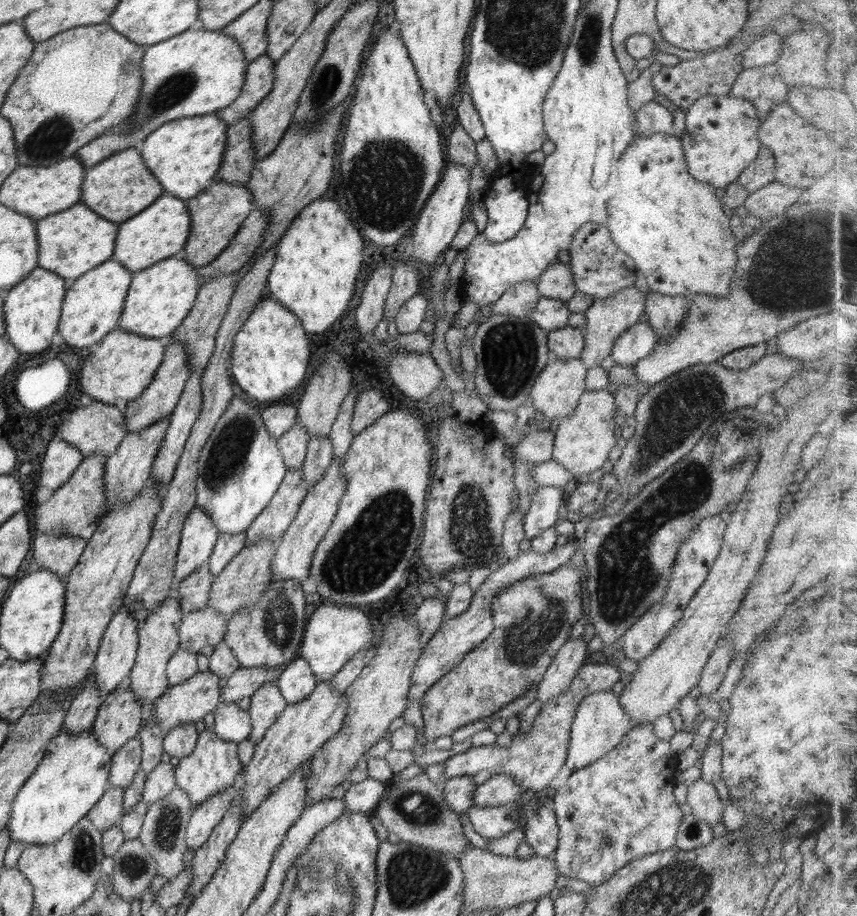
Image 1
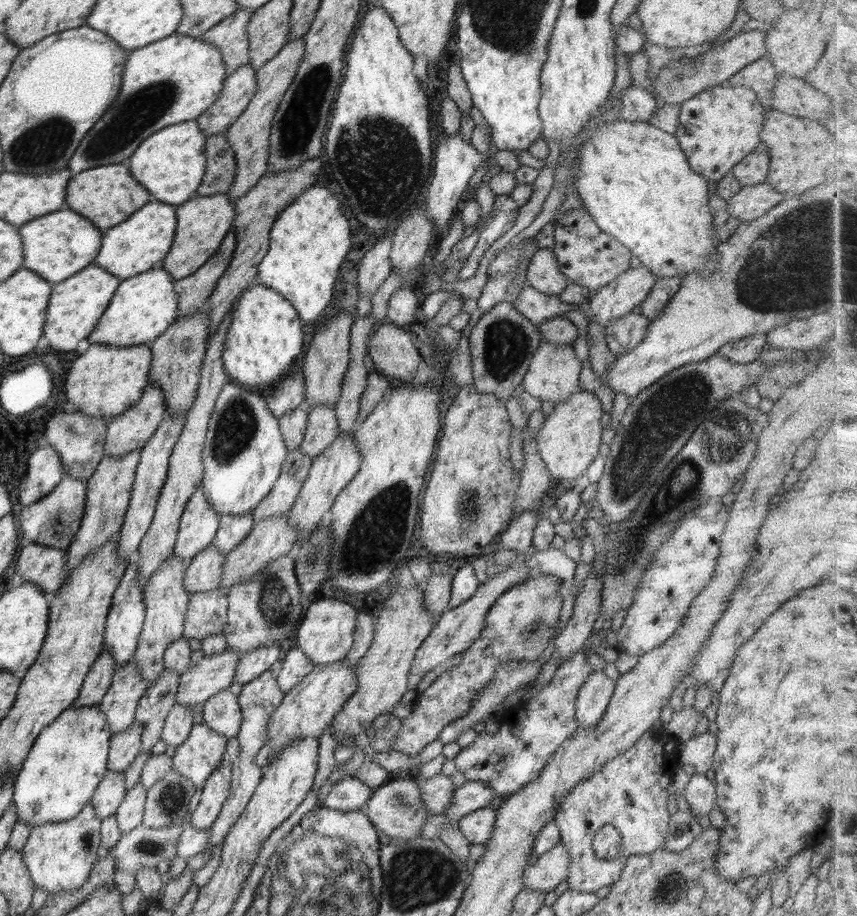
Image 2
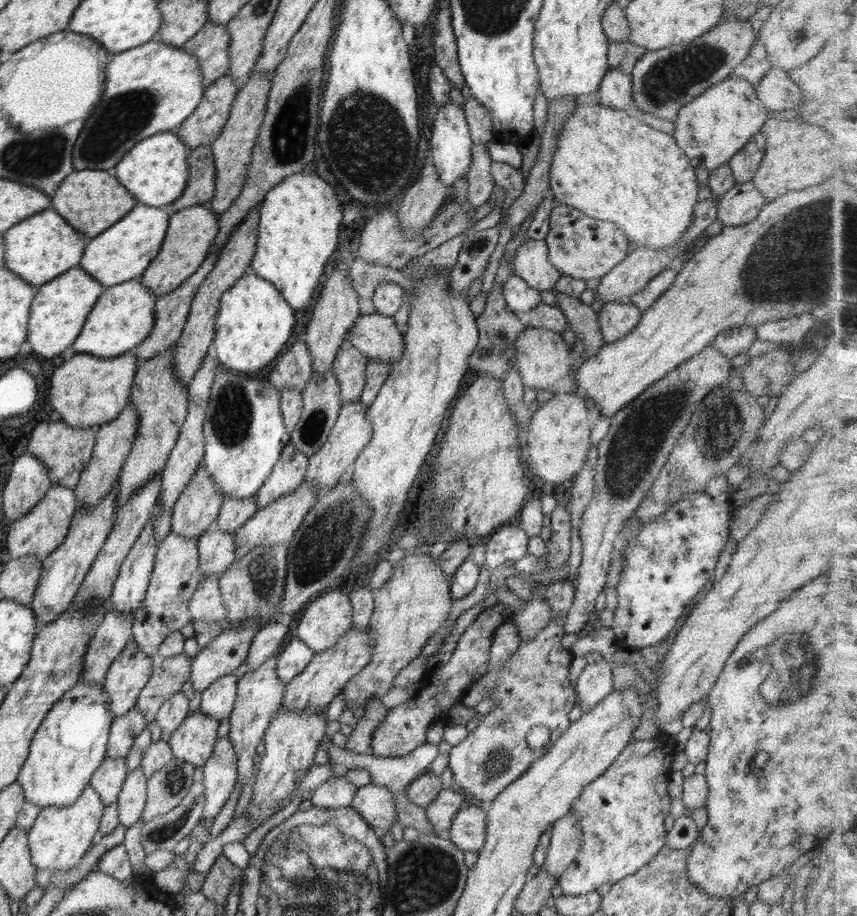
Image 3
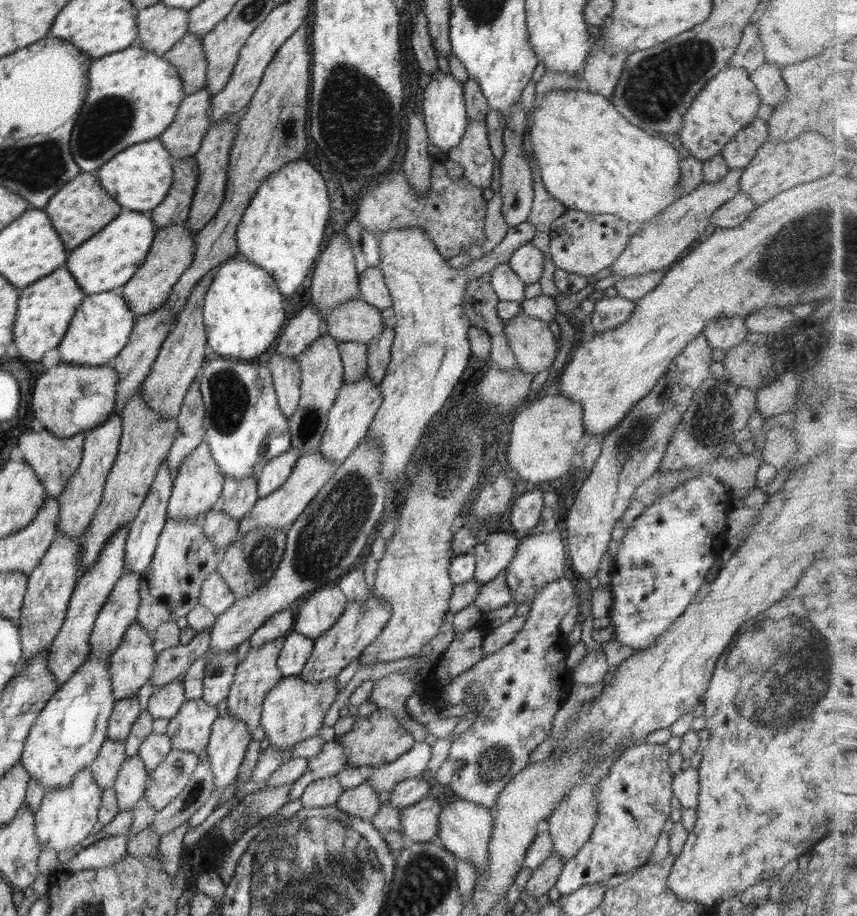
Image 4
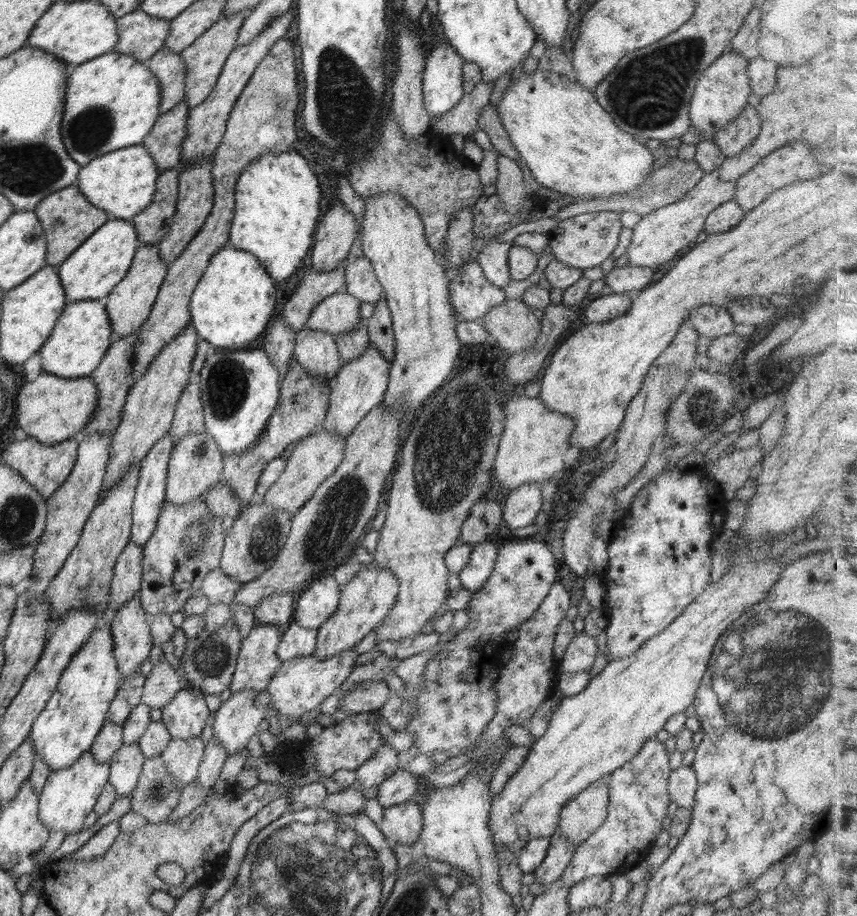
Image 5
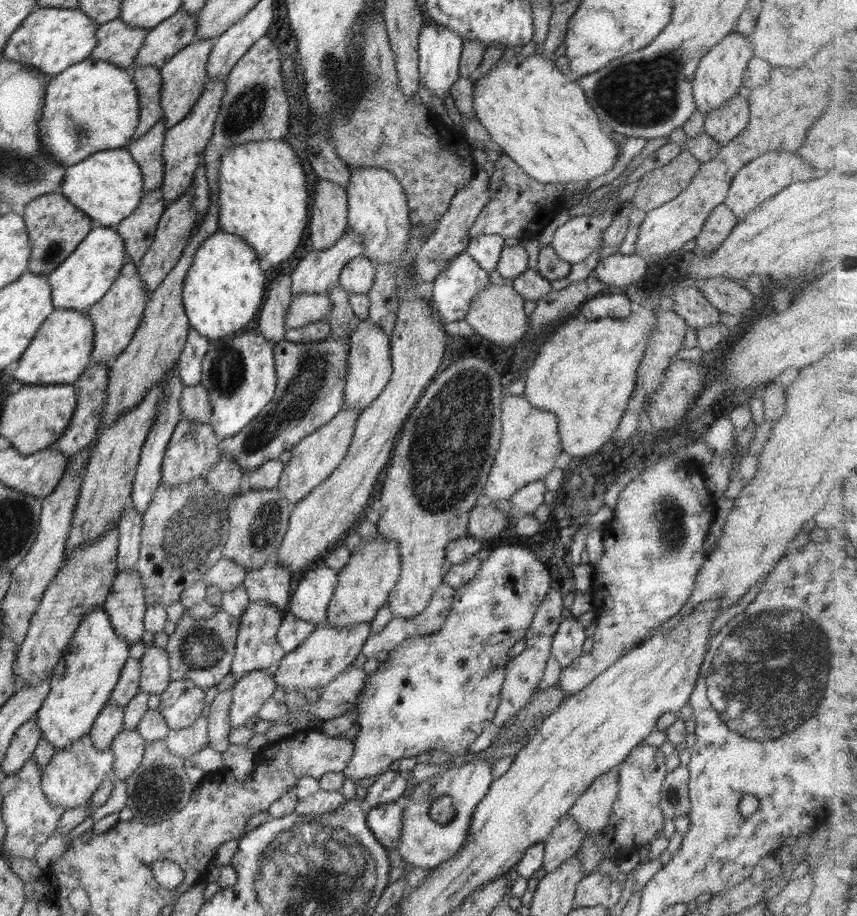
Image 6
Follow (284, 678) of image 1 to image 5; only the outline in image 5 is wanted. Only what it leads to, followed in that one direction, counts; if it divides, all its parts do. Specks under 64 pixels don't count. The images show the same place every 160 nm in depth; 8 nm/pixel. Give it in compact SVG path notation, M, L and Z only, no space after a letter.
M290 622L282 630L281 639L276 649L278 658L283 663L298 657L313 654L317 643L317 631Z

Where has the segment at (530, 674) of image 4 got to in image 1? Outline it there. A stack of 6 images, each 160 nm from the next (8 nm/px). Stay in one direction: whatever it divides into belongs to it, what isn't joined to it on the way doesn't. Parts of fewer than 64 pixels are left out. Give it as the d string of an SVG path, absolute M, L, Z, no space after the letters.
M584 664L579 668L578 676L565 693L553 698L547 705L544 705L539 714L535 717L531 730L528 733L519 733L513 736L513 744L509 747L488 745L483 747L470 747L466 752L452 755L445 760L445 771L439 785L445 780L460 777L474 776L483 770L489 770L493 774L507 774L515 779L519 788L529 791L540 791L550 786L556 773L566 762L569 751L571 726L579 705L579 702L589 694L598 691L610 691L614 684L621 680L621 674L613 665Z

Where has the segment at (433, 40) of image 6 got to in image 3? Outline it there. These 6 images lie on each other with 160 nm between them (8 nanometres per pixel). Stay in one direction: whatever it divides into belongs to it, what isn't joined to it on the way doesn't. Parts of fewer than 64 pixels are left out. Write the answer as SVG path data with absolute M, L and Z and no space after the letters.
M448 99L443 107L438 107L432 124L429 157L434 163L442 184L452 186L458 179L466 178L471 163L471 150L474 144L469 133L465 112Z

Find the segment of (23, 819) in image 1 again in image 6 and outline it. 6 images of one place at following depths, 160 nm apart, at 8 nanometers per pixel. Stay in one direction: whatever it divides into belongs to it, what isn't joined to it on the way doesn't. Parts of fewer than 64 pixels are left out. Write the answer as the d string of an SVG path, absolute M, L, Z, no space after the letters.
M102 607L89 610L64 649L52 674L50 692L35 714L41 736L47 738L55 750L65 749L89 734L95 718L109 702L128 657L129 646L116 634L106 611Z

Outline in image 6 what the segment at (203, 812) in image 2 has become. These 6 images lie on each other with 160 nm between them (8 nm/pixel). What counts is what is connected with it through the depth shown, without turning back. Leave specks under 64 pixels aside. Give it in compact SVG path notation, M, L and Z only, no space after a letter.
M261 670L246 673L232 688L230 722L232 727L246 726L246 721L258 717L262 704L276 690L273 676Z

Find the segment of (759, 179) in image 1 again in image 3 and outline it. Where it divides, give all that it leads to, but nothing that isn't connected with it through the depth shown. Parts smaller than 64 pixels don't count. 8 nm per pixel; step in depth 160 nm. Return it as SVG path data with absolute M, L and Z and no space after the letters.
M758 132L727 162L738 183L751 180L765 155L766 137Z

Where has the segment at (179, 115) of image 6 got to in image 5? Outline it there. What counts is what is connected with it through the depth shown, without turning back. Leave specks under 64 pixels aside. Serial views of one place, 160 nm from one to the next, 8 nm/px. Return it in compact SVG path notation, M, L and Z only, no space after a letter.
M249 8L234 16L221 17L218 22L215 22L180 54L182 61L186 65L184 99L190 108L198 106L209 97L211 90L216 86L218 77L228 56L237 48L235 42L242 23L247 16L250 16L252 11L253 8Z

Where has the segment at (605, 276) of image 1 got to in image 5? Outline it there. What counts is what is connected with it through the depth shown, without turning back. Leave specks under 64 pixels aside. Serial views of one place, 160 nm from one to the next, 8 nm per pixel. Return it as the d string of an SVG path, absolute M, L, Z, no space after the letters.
M612 211L587 212L581 215L574 215L566 218L549 235L549 245L556 260L577 268L586 270L594 266L600 266L606 258L612 255L618 244L618 236L622 230L620 213Z

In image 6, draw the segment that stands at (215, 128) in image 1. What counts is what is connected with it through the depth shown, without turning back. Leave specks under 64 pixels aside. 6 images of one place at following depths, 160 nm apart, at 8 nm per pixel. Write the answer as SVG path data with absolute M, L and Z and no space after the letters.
M128 148L103 150L66 167L63 182L56 193L64 195L96 225L116 226L132 214L144 196L142 173Z

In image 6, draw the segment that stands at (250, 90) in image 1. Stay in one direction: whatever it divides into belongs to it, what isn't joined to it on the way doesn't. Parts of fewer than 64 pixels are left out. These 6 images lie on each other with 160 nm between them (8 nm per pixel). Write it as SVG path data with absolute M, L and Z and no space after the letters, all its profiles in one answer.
M162 118L146 134L139 136L128 146L142 173L144 195L154 188L161 188L164 176L162 149L167 130Z

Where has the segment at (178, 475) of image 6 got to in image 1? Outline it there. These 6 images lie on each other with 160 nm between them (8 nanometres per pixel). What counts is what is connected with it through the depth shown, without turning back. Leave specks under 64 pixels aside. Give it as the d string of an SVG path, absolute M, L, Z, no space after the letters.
M194 507L184 521L181 530L173 577L181 581L199 566L208 562L213 554L219 530L202 509Z

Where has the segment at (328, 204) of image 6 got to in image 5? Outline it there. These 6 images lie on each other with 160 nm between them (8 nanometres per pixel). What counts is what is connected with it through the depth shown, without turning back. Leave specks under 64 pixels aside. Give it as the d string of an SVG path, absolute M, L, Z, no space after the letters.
M339 200L334 201L316 225L310 256L313 270L328 273L342 267L357 239L358 228L354 215Z

